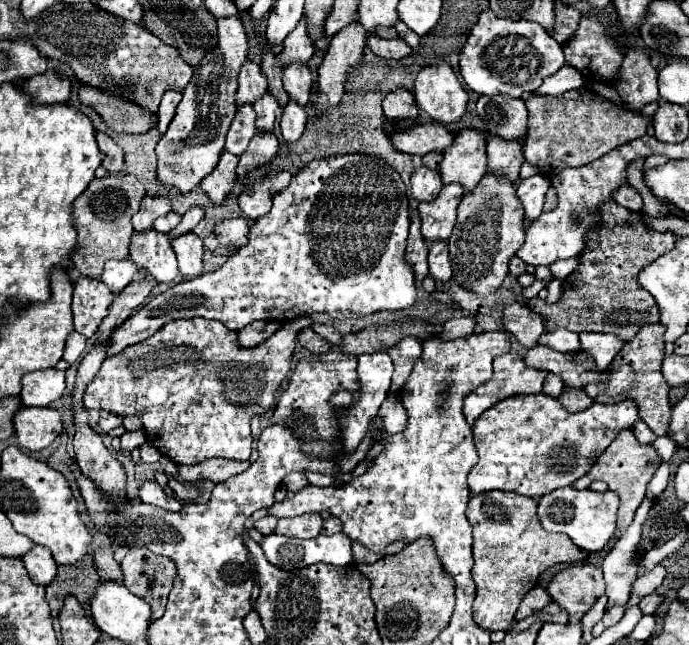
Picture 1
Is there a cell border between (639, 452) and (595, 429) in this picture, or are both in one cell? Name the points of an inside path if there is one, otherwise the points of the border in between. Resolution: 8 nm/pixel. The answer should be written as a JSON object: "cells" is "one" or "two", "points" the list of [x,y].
{"cells":"two","points":[[571,486],[591,470],[597,459],[605,452],[605,449],[611,445],[621,431],[632,429]]}

